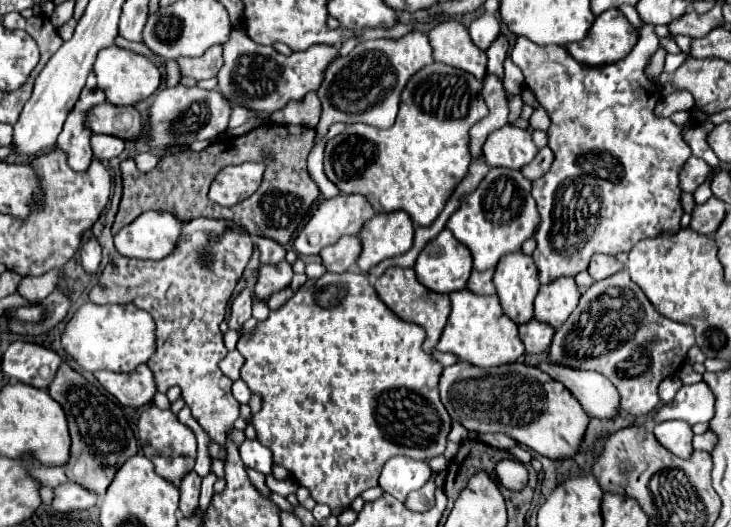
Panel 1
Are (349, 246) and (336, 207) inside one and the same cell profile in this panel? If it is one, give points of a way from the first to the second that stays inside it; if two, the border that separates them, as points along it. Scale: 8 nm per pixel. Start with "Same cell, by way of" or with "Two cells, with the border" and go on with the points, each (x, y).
Two cells, with the border (318, 258), (322, 249), (325, 249), (328, 245), (334, 245), (342, 237), (359, 236)

